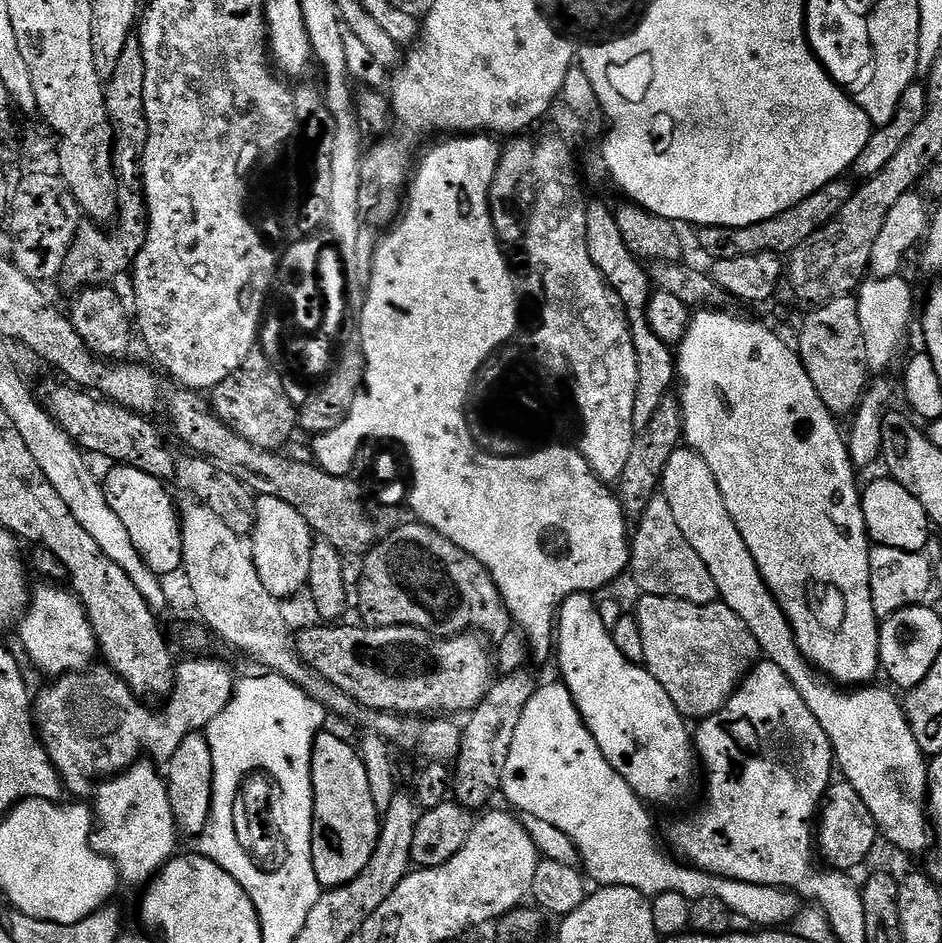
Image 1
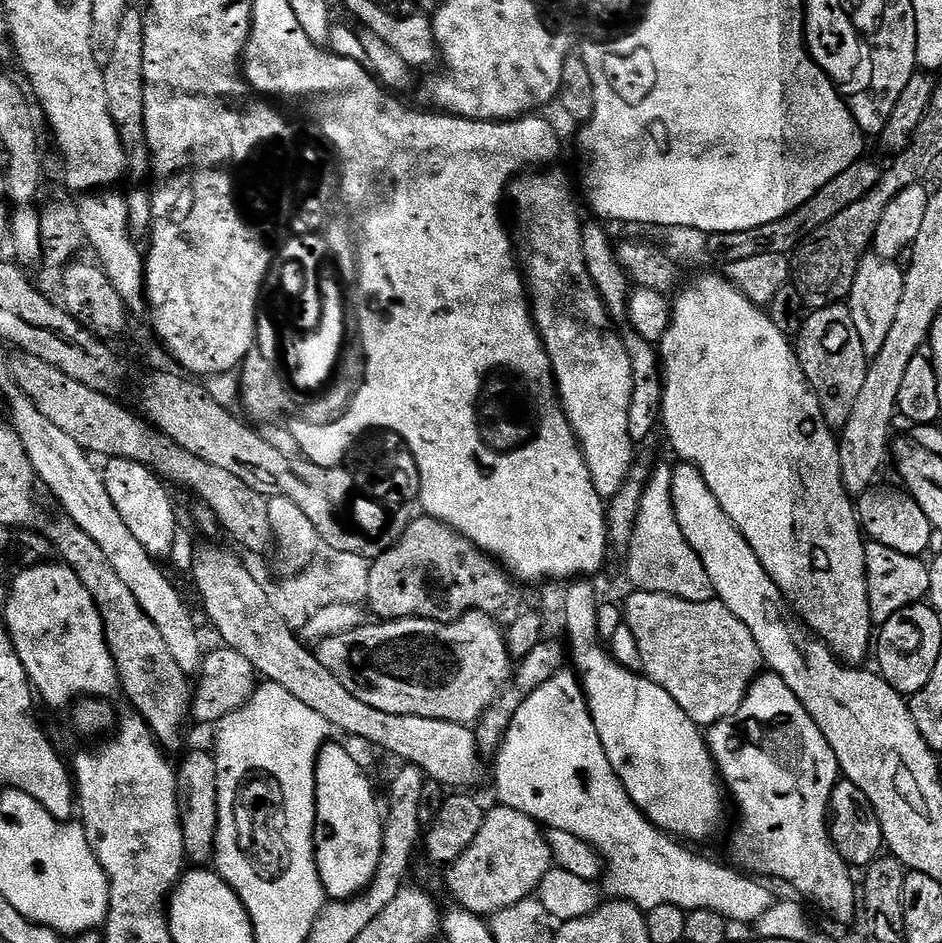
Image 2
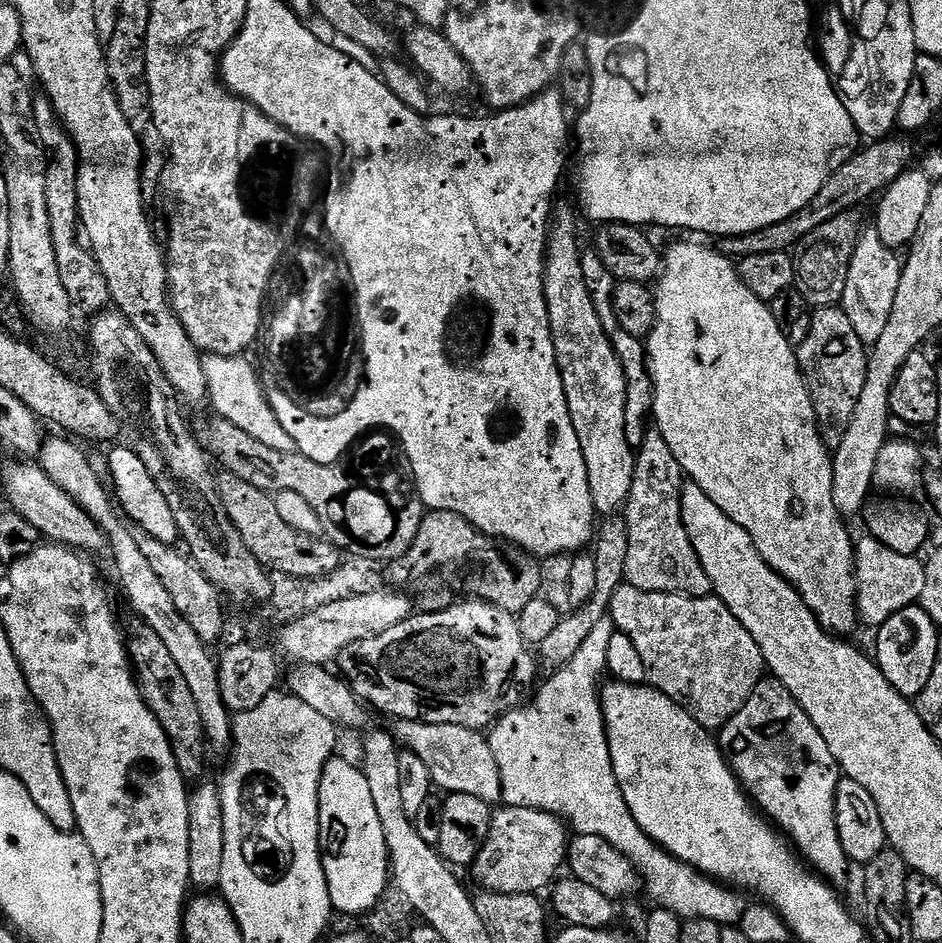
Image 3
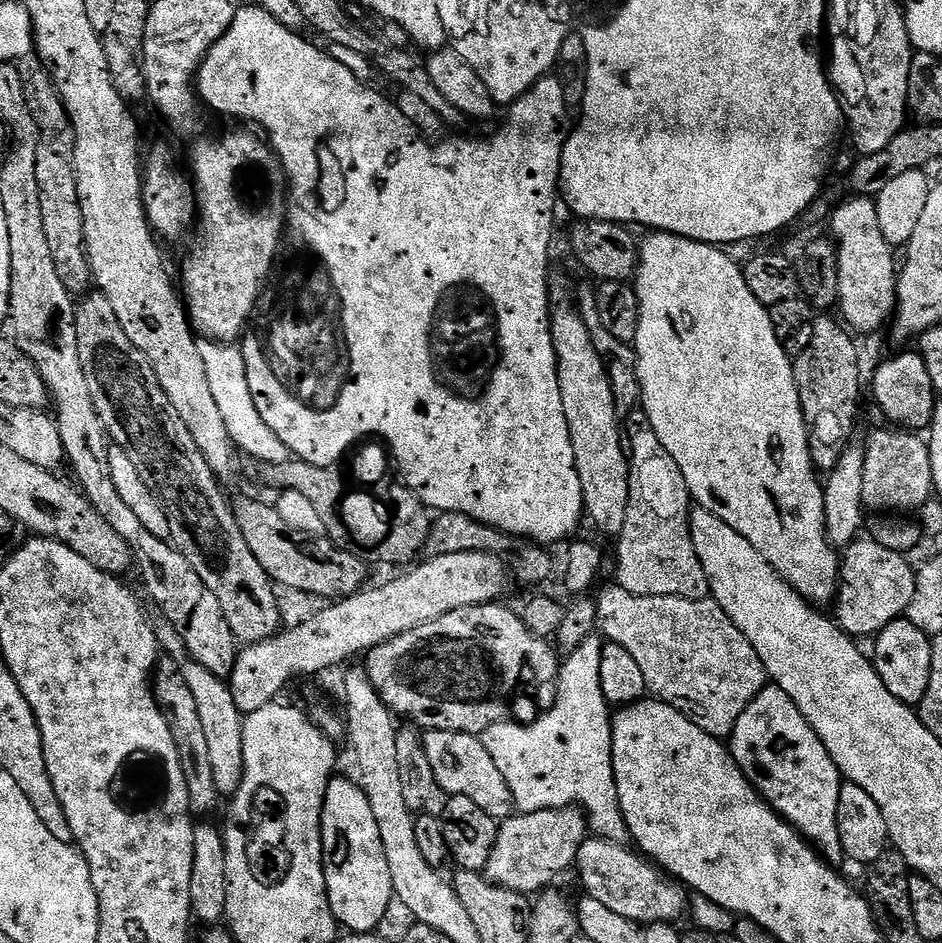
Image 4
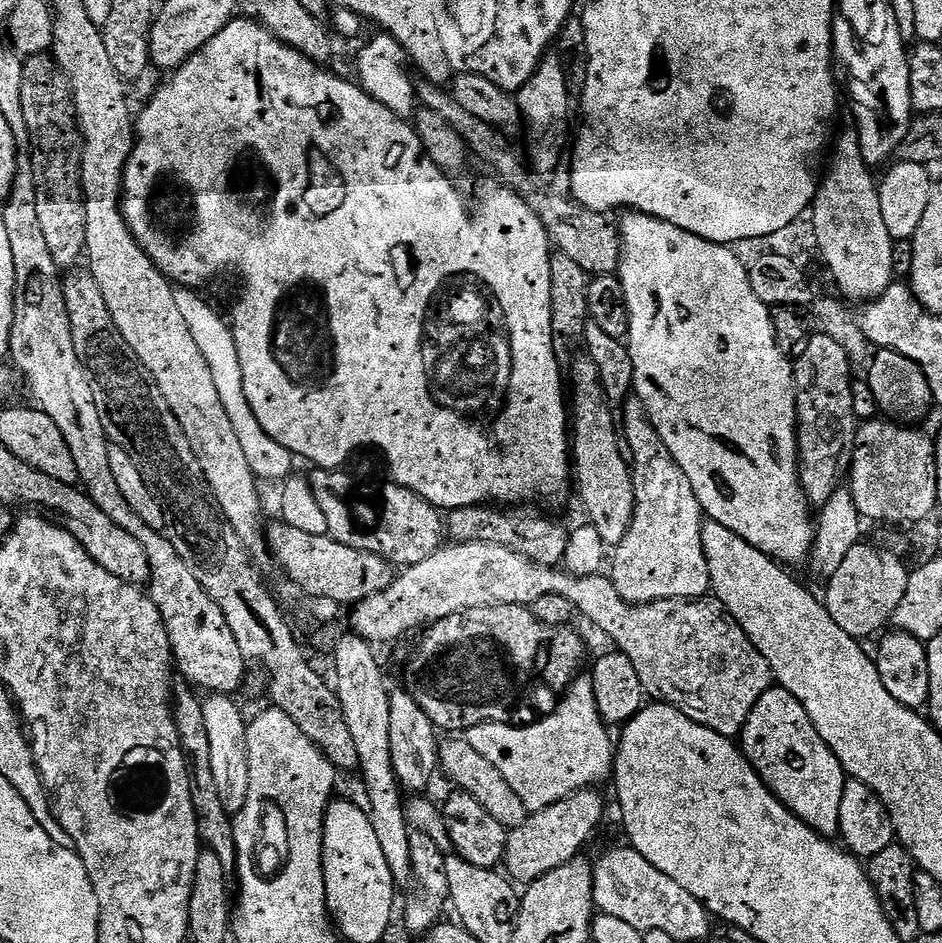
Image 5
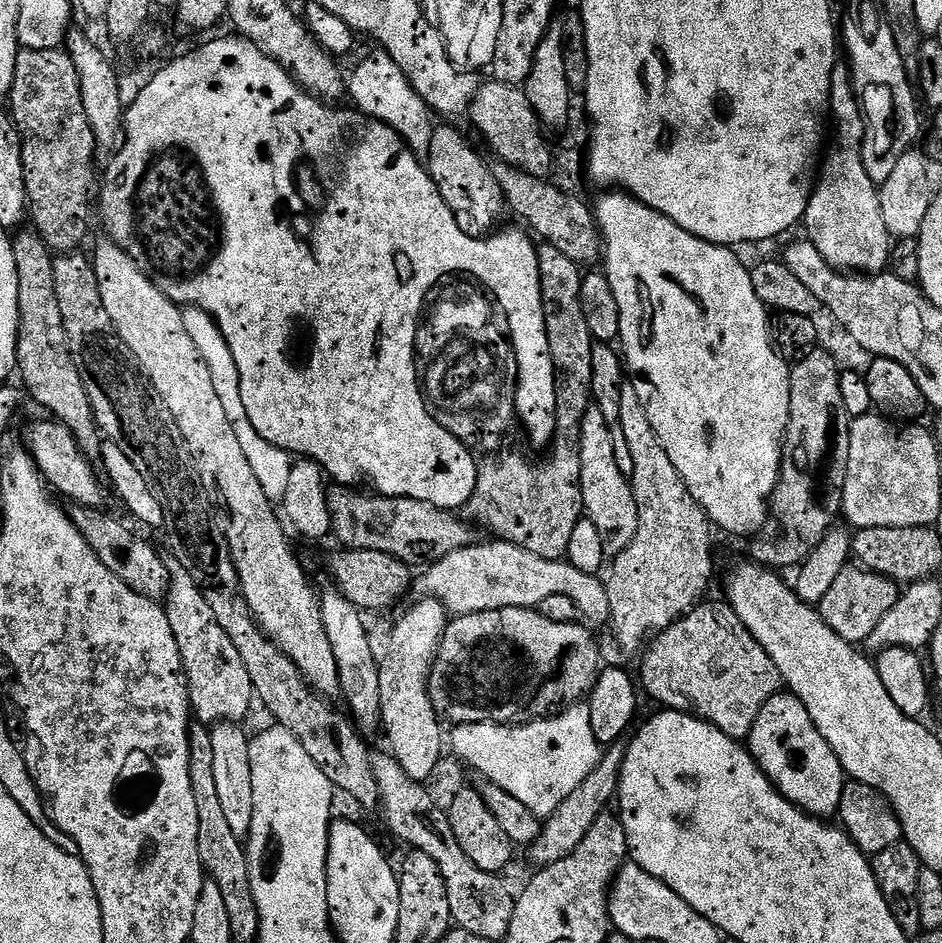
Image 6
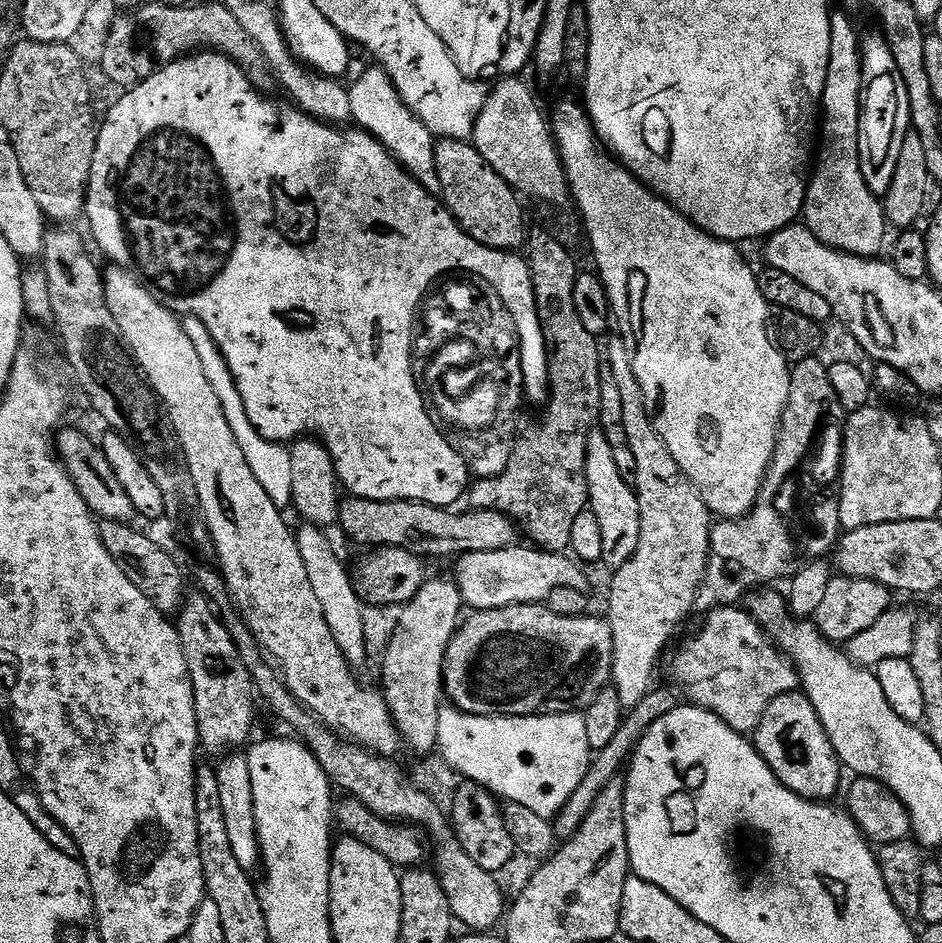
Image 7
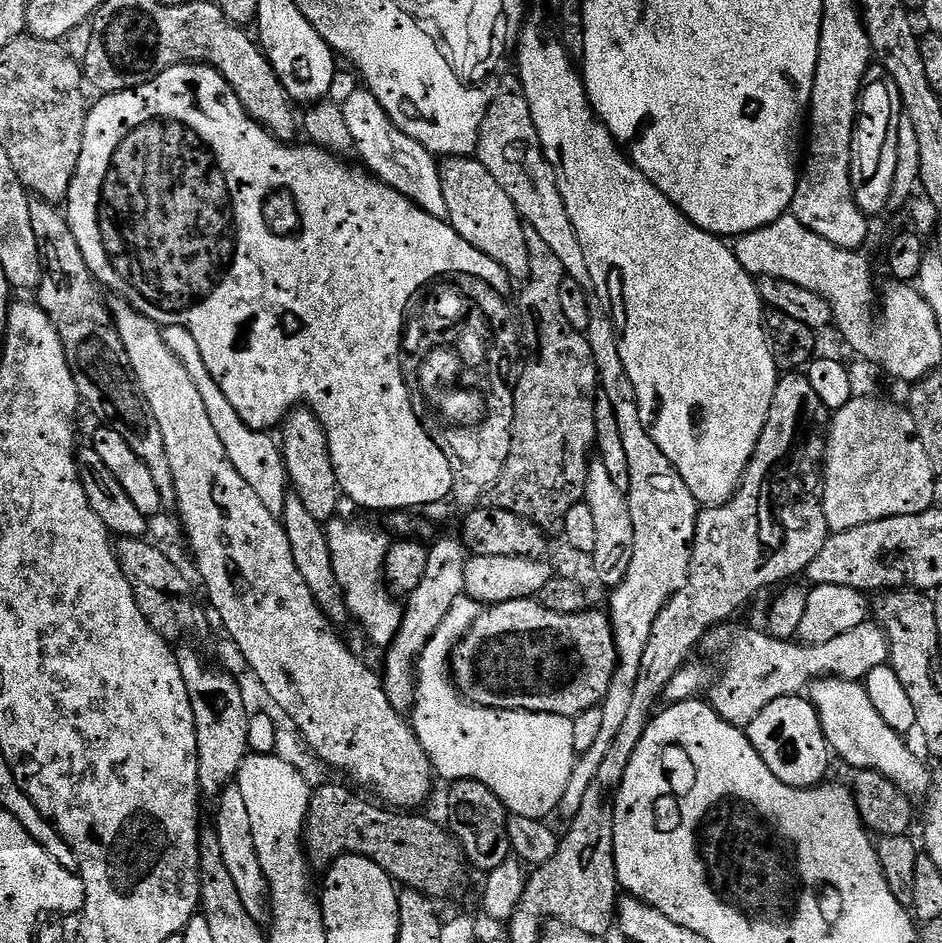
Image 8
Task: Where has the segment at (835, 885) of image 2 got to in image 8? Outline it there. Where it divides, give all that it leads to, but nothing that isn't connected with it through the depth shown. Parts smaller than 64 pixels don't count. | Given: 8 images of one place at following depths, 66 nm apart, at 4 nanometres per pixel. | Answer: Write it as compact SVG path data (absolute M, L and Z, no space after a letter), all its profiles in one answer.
M803 695L787 696L770 702L758 718L749 724L746 735L758 750L758 754L783 784L792 788L815 788L825 779L828 772L830 745L816 705Z

